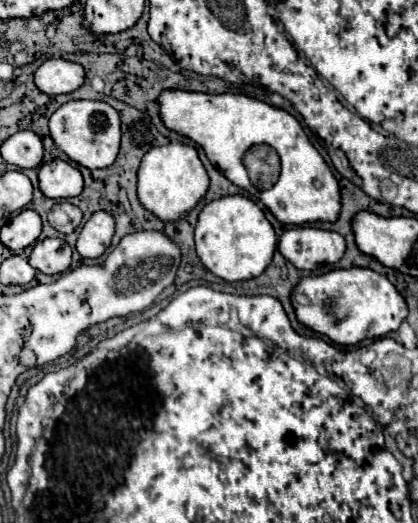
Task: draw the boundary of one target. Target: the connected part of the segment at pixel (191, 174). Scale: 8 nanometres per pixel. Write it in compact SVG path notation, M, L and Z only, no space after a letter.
M170 143L162 147L152 147L140 163L138 169L138 199L150 213L156 213L162 221L178 223L182 221L206 195L208 191L208 173L198 159L198 153L192 145Z

